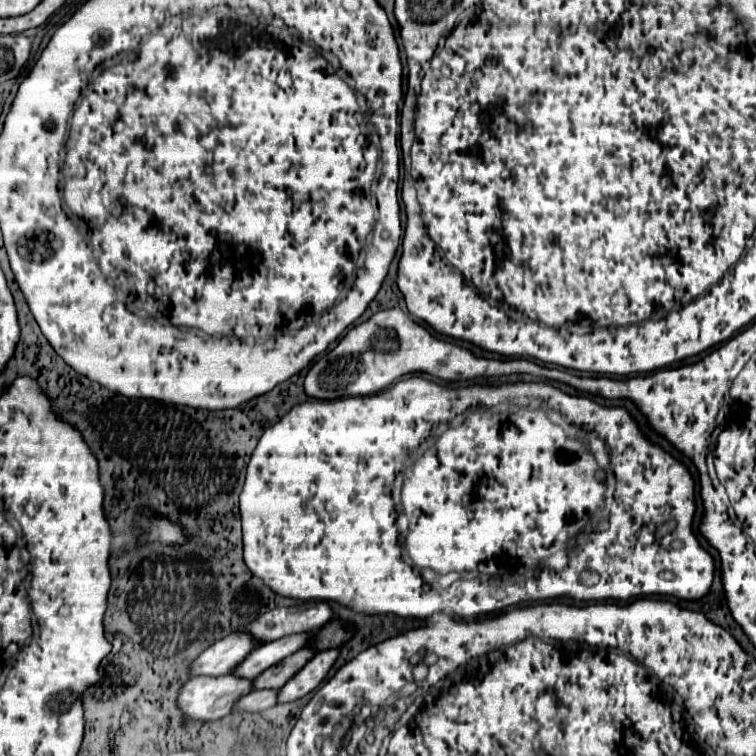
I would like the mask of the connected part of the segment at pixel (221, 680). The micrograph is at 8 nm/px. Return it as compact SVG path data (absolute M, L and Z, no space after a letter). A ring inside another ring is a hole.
M199 676L187 680L177 698L179 710L193 722L215 722L225 718L235 702L249 694L251 680L233 676Z

